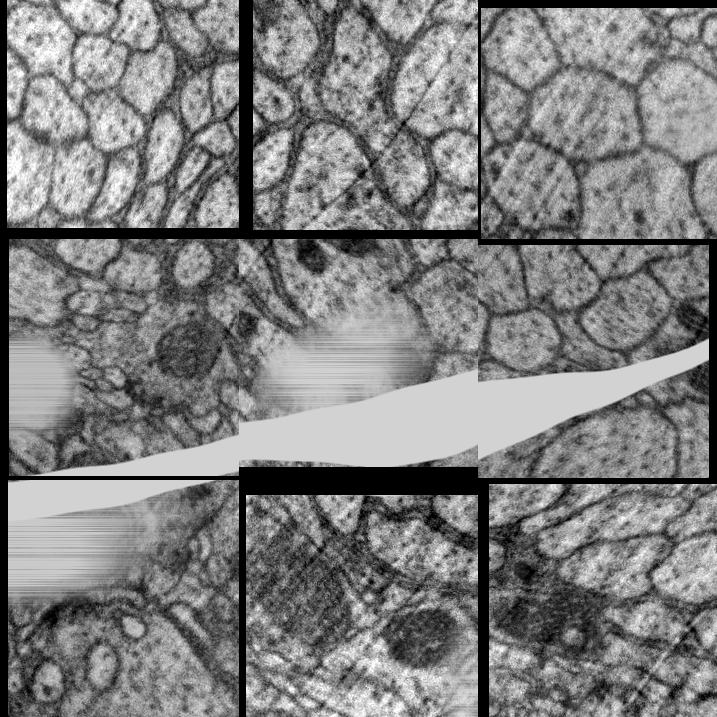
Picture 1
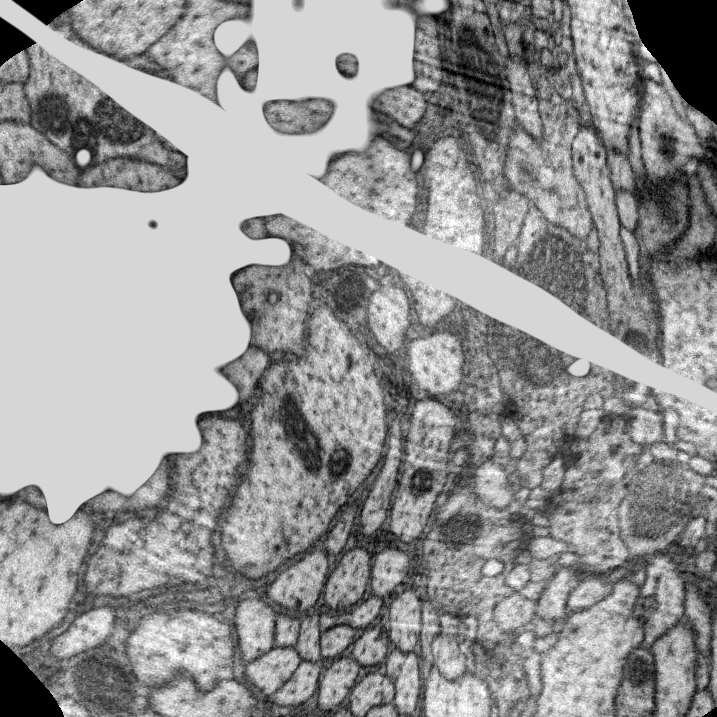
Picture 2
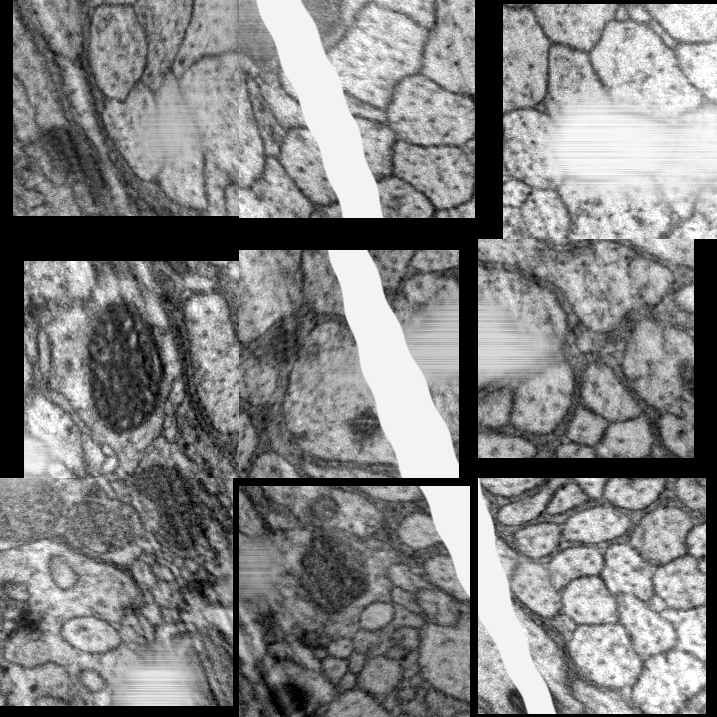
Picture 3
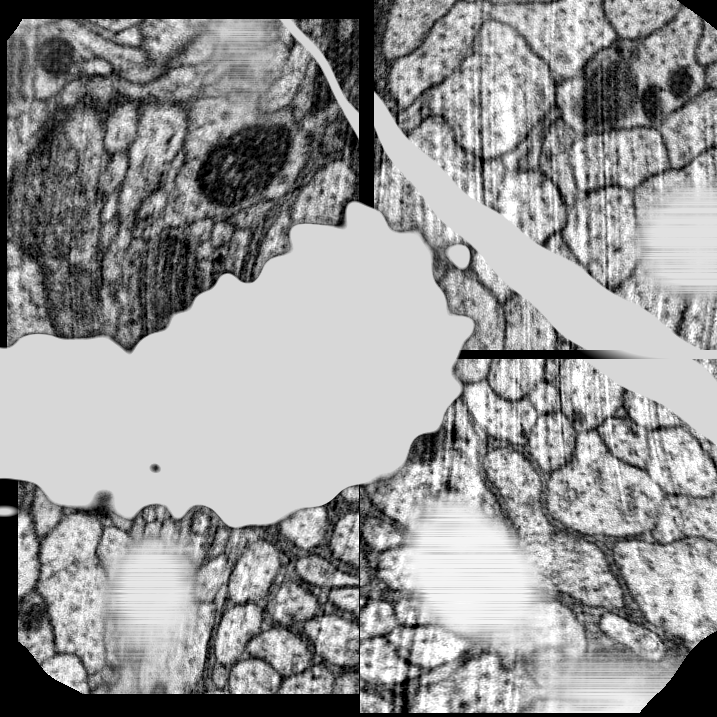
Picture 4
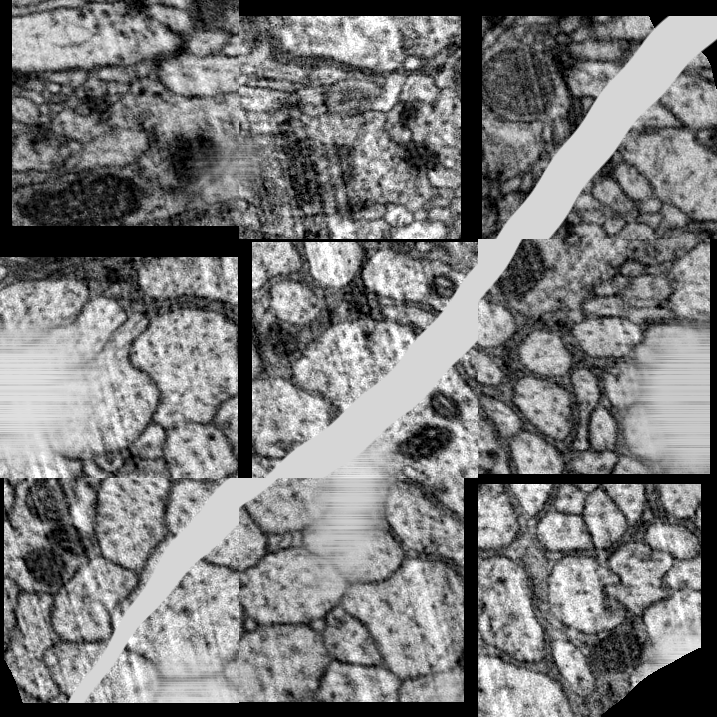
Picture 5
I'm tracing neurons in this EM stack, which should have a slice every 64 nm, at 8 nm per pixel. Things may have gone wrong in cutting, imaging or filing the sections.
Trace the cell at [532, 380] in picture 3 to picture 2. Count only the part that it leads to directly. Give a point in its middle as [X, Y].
[301, 586]

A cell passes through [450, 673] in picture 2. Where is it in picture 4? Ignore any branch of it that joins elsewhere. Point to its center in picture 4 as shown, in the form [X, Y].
[208, 578]

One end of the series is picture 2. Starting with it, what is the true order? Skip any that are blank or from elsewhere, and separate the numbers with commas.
2, 5, 1, 4, 3

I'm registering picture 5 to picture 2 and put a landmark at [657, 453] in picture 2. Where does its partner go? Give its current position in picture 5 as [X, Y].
[454, 80]

